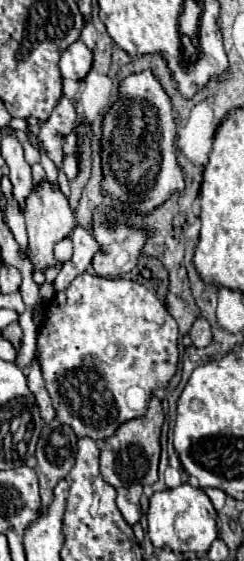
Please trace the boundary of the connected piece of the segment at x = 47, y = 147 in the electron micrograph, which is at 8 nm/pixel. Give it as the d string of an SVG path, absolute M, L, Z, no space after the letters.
M61 98L61 102L55 106L53 114L49 116L49 120L45 124L41 124L41 130L37 134L39 146L47 152L47 156L57 166L61 166L61 160L63 160L63 152L61 152L63 138L73 130L77 132L77 138L81 140L81 136L85 134L85 126L77 124L75 102L71 102L67 98Z

